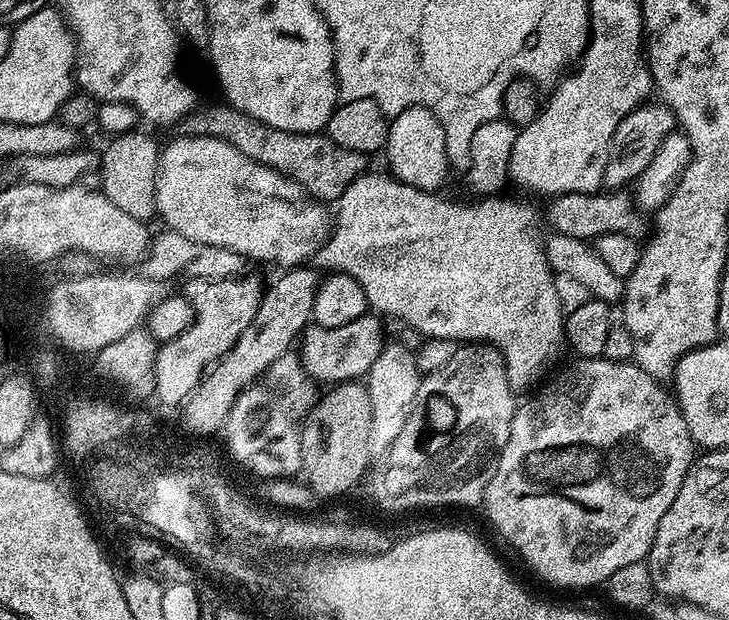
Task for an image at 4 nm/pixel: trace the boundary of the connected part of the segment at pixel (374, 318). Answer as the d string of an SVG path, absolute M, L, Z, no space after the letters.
M365 314L362 318L354 318L354 322L346 322L346 326L305 328L298 340L298 355L305 373L311 379L313 376L321 380L324 386L356 382L367 377L374 358L378 358L386 343L384 328L380 323L379 315Z

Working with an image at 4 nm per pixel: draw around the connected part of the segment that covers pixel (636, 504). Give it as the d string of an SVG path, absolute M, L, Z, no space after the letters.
M576 358L573 361L569 368L562 369L556 377L553 375L539 391L525 399L529 399L525 404L523 401L517 407L510 422L510 438L500 451L494 478L490 478L484 491L482 509L488 515L489 522L500 531L501 538L546 583L557 584L560 588L592 588L595 584L603 585L608 581L614 570L641 563L647 557L654 542L654 534L658 534L658 522L662 522L662 514L670 510L674 498L678 498L678 490L682 490L686 474L692 469L694 445L686 430L686 418L682 418L680 405L670 395L669 389L667 392L664 389L667 387L661 381L646 374L646 370L642 370L635 362L614 362L603 358Z

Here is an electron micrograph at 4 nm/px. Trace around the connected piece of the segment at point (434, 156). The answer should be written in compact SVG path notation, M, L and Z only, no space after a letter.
M412 105L391 117L382 156L386 158L385 167L389 175L416 189L437 191L437 187L445 180L448 172L450 173L450 161L445 152L444 127L437 116L426 107Z

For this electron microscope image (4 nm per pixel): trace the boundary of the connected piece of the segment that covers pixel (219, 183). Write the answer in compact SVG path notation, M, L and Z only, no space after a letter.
M177 135L177 140L166 143L160 150L160 165L156 175L156 210L159 219L164 219L163 227L165 229L182 234L182 238L191 238L193 242L202 242L206 246L226 246L226 250L234 250L244 256L245 261L252 262L257 260L260 264L281 264L281 269L287 270L311 261L312 255L318 251L321 246L327 243L329 235L334 227L333 217L328 216L328 212L321 201L311 197L304 191L298 182L287 180L282 174L278 174L272 168L267 168L264 164L254 162L242 154L242 150L234 150L234 146L228 140L219 140L213 136L185 136Z

